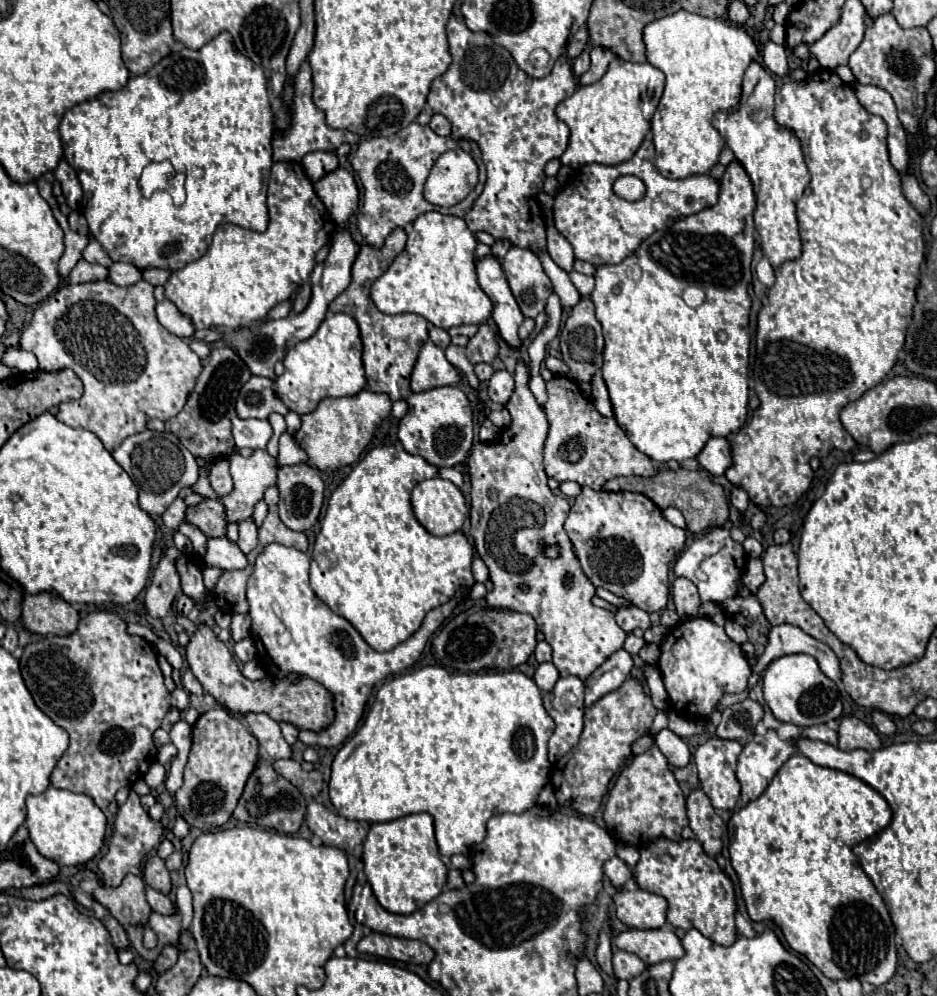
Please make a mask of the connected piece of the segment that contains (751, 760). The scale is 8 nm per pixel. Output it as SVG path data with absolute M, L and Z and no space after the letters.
M768 730L764 736L756 734L744 746L736 764L736 776L742 784L742 800L756 800L792 752L796 752L796 740L780 740L774 730Z

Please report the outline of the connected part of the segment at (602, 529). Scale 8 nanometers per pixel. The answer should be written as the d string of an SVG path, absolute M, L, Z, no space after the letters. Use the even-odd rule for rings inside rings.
M582 488L564 524L564 530L576 550L584 574L596 588L610 590L616 596L630 600L634 606L638 606L648 614L660 612L666 606L670 594L670 582L668 582L670 562L674 562L674 558L684 550L686 530L668 524L668 520L662 518L662 510L650 498L634 492L606 492L606 490L596 492L592 488Z

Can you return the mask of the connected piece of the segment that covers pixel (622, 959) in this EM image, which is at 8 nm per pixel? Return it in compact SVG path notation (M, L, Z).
M616 950L612 962L614 962L614 974L620 980L632 980L634 976L646 970L646 962L642 962L636 954L630 954L624 950Z

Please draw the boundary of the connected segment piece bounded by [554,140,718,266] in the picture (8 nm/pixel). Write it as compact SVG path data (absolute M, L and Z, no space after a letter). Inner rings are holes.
M644 140L642 146L638 148L638 152L628 162L622 162L622 164L616 164L616 166L604 166L604 164L584 166L580 170L580 174L568 186L564 186L562 192L556 196L556 200L554 200L554 222L556 222L556 228L560 230L560 234L566 236L568 242L572 244L574 256L578 260L586 260L594 266L598 266L598 264L618 264L626 256L636 252L640 242L644 238L648 238L652 232L670 228L676 220L680 220L684 216L690 216L690 214L696 214L696 212L700 212L708 206L714 206L716 202L718 202L718 184L712 176L702 174L702 176L688 176L684 180L668 180L668 178L660 176L660 172L656 172L656 166L654 166L654 144L652 144L652 140ZM624 174L638 176L646 184L646 196L642 200L628 202L628 200L620 200L614 194L612 184L618 176L624 176Z

